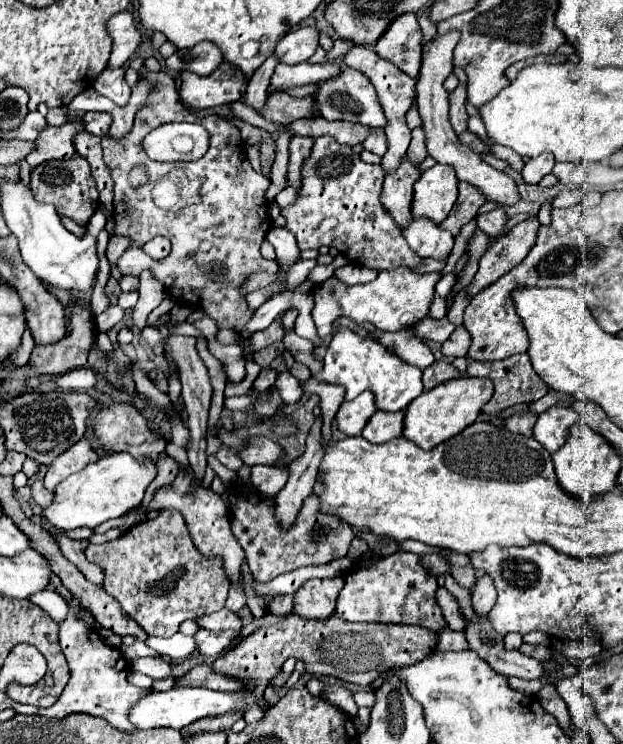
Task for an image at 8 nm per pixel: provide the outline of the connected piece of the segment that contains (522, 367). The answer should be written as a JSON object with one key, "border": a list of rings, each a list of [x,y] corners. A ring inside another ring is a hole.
{"border":[[[517,353],[517,355],[511,355],[511,357],[501,359],[501,361],[469,361],[465,375],[485,377],[485,379],[493,381],[495,393],[489,399],[489,403],[485,403],[481,407],[481,413],[485,413],[485,415],[497,415],[497,413],[501,413],[501,411],[505,411],[513,405],[533,403],[549,391],[547,383],[543,383],[543,379],[539,379],[539,375],[535,375],[535,371],[531,367],[531,361],[527,359],[527,353]]]}

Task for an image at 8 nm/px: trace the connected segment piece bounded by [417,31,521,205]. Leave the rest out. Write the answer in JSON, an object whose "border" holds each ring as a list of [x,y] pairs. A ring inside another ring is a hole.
{"border":[[[451,31],[447,35],[437,35],[423,49],[423,65],[421,65],[419,83],[417,83],[417,107],[419,107],[419,115],[423,119],[427,153],[437,163],[453,165],[453,169],[457,173],[457,179],[477,187],[479,191],[483,191],[487,201],[495,201],[497,205],[515,205],[521,199],[515,181],[511,177],[507,177],[503,171],[497,171],[489,163],[485,163],[479,153],[471,151],[471,147],[459,143],[459,139],[457,139],[457,135],[455,135],[455,131],[449,123],[449,93],[443,87],[443,81],[453,71],[451,61],[453,61],[453,47],[457,45],[457,39],[459,39],[457,31]]]}

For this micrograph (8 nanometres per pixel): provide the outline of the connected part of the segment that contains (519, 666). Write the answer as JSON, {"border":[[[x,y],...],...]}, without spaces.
{"border":[[[479,617],[479,623],[467,621],[467,641],[483,661],[487,661],[501,675],[515,675],[521,679],[545,679],[547,673],[543,665],[519,651],[507,651],[503,645],[503,635],[493,631],[487,617]]]}

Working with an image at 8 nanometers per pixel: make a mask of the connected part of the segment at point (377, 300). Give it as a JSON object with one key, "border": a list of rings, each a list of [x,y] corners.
{"border":[[[405,267],[381,271],[377,279],[369,283],[359,283],[359,285],[345,285],[337,281],[337,277],[331,277],[325,283],[315,285],[315,299],[313,299],[315,305],[313,305],[311,317],[325,345],[329,343],[329,327],[337,317],[347,317],[355,325],[371,323],[375,329],[381,329],[381,331],[401,331],[429,315],[429,305],[435,295],[433,287],[439,281],[439,277],[441,273],[419,275]]]}

